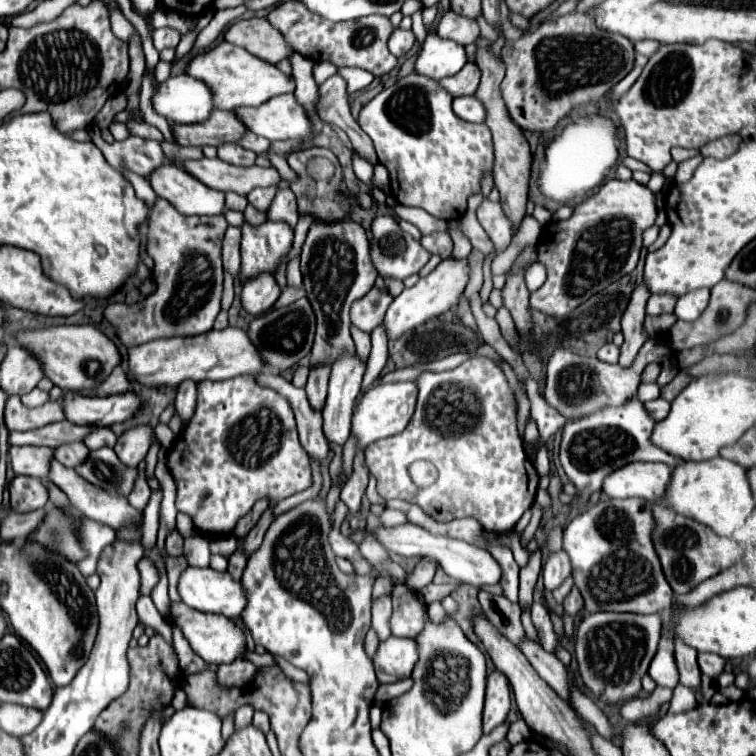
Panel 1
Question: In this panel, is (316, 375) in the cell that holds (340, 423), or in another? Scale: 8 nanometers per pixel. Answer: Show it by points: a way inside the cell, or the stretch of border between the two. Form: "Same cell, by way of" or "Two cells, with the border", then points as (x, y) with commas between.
Two cells, with the border (321, 412), (324, 410), (325, 402), (327, 399), (327, 390), (329, 385), (329, 378), (331, 375), (331, 366)

